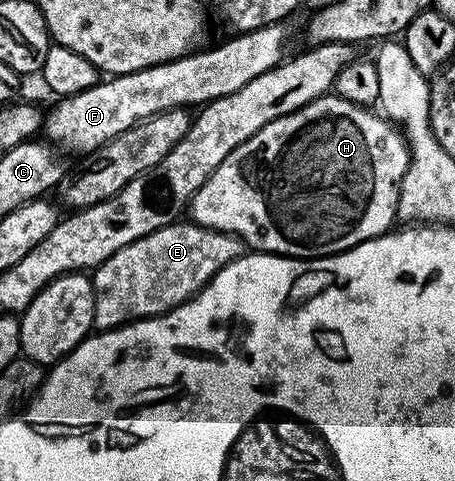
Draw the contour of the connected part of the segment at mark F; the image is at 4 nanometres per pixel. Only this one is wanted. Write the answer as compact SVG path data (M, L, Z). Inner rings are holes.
M276 24L245 30L212 50L200 48L172 62L162 62L132 74L116 74L96 82L85 92L60 97L56 101L59 103L51 111L46 111L42 133L47 133L45 138L48 143L59 148L64 146L72 150L75 156L89 155L154 114L191 106L199 108L221 96L229 96L229 92L245 88L249 80L261 76L261 72L269 72L284 61L283 45L287 42L285 27Z

